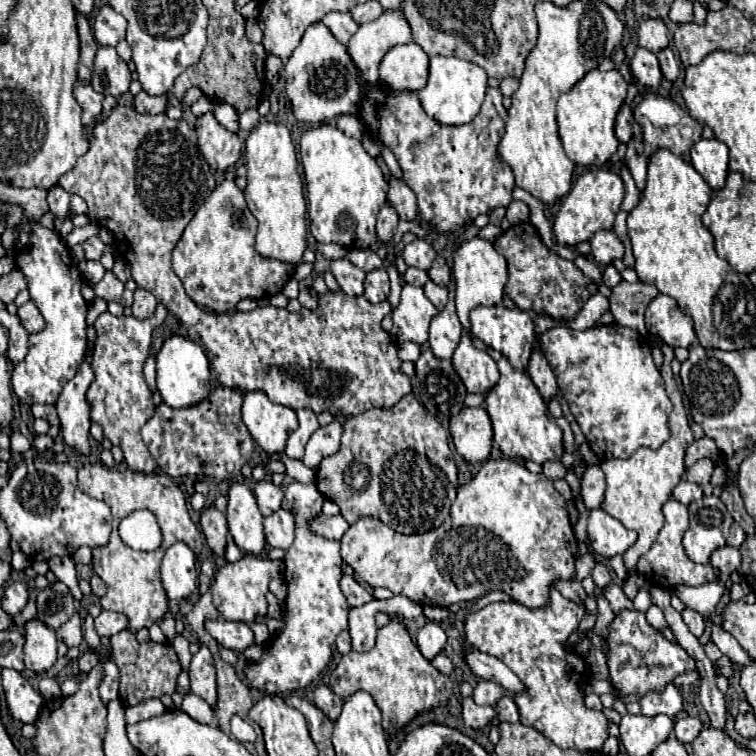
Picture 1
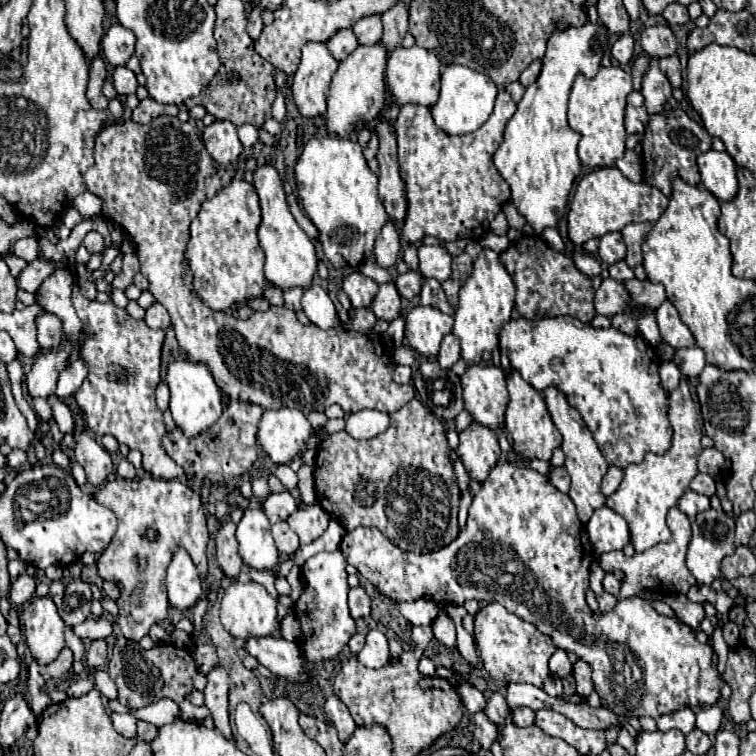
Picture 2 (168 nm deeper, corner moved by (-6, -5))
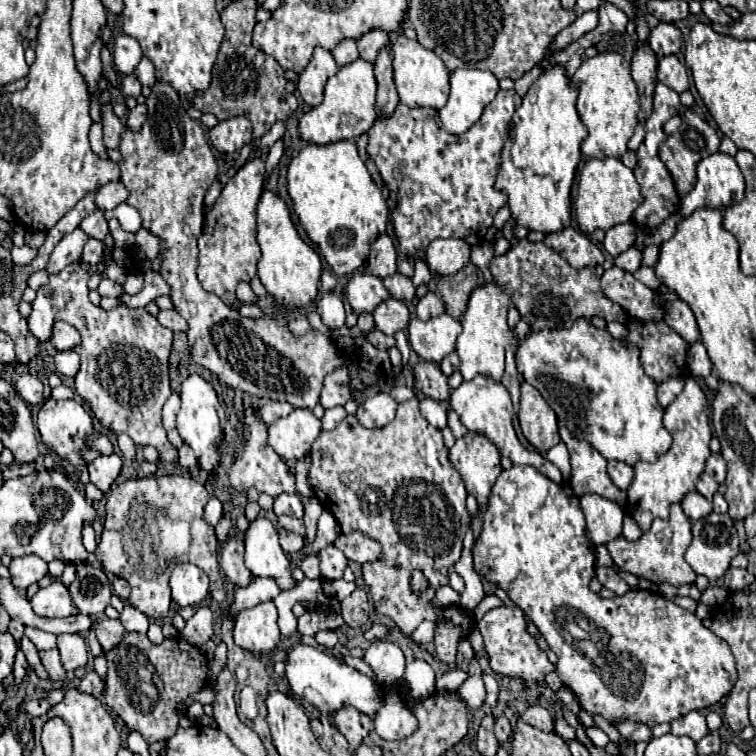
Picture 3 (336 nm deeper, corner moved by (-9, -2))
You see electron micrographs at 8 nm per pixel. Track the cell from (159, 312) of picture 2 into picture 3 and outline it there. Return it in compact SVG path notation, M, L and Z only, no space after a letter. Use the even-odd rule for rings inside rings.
M160 311L156 317L164 327L172 329L172 331L188 331L188 323L182 319L182 315L178 311Z

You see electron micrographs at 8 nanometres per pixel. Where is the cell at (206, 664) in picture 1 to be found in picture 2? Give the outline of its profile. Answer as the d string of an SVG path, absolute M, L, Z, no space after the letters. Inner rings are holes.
M215 666L211 672L207 672L207 686L203 690L205 694L205 706L209 708L215 728L231 740L231 728L229 728L229 712L227 712L227 686L229 686L229 676L225 668Z

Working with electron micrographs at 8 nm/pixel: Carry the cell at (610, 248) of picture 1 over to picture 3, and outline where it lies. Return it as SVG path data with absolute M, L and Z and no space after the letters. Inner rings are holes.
M622 223L622 225L614 225L612 229L606 231L606 239L604 239L604 249L616 257L620 253L624 253L626 249L630 249L636 241L636 225L634 223Z

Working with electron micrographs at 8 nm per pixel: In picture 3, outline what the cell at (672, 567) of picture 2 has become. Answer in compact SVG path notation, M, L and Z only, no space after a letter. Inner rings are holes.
M674 503L670 511L672 513L668 519L655 519L651 528L646 533L642 533L640 539L628 541L624 537L618 537L614 541L608 541L606 549L620 569L638 577L646 577L654 583L670 583L672 587L680 587L696 581L694 569L684 561L684 553L692 543L692 525L690 519L684 515L680 503Z

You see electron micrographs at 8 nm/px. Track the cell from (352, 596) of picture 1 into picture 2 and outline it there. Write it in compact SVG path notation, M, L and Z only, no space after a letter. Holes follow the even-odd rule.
M357 586L357 588L349 590L349 610L351 610L351 616L355 620L363 618L363 616L369 616L369 612L371 612L371 598L367 596L363 586Z

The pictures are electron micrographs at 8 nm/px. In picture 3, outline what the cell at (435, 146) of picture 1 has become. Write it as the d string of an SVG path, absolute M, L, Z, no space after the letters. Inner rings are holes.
M514 89L498 91L496 99L484 109L480 121L462 135L452 135L444 131L444 127L440 127L438 111L430 107L410 109L402 103L390 117L380 119L370 127L366 151L376 163L384 183L388 185L388 191L394 193L392 199L396 207L392 209L392 225L398 247L404 255L408 255L410 259L424 259L426 247L438 237L456 237L466 239L468 243L482 243L486 239L488 227L492 225L496 211L508 201L502 191L494 189L494 181L500 169L500 153L504 147L504 139L510 131L510 121L520 103L522 99Z

